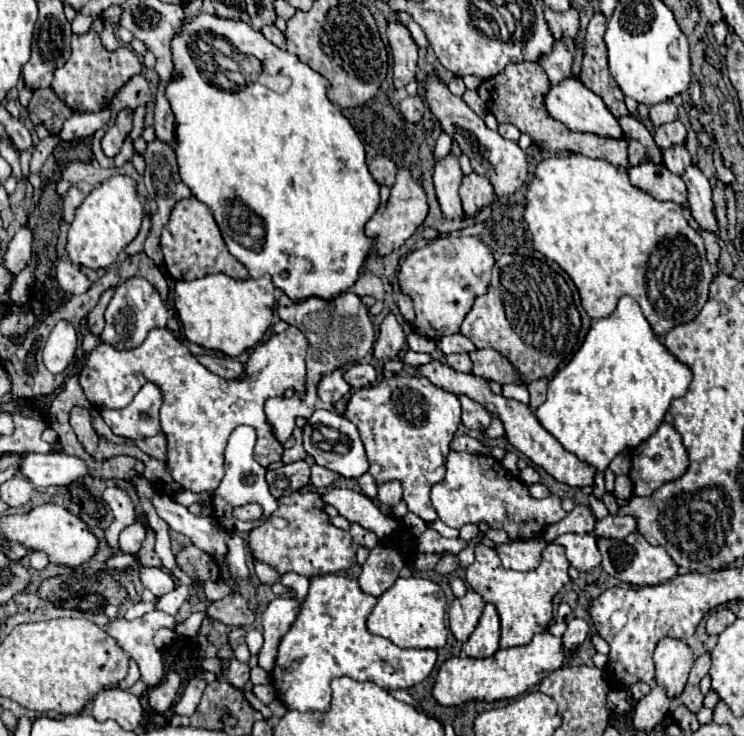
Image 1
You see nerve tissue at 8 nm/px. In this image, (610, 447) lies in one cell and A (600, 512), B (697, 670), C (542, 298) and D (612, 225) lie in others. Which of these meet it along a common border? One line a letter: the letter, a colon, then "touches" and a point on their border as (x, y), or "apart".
A: touches (595, 495)
B: apart
C: touches (562, 366)
D: touches (641, 311)

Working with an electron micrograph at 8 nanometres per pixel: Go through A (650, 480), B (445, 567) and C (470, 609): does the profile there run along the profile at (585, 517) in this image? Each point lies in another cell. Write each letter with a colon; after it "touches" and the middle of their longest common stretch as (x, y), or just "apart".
A: apart
B: apart
C: apart

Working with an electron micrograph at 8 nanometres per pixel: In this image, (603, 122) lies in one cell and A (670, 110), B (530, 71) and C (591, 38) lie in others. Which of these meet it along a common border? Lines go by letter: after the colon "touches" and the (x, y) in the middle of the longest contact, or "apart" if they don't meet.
A: apart
B: touches (567, 126)
C: touches (599, 97)

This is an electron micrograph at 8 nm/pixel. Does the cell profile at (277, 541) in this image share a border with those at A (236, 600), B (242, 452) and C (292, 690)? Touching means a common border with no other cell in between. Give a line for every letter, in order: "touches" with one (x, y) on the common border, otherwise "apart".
A: apart
B: touches (266, 519)
C: touches (324, 573)

